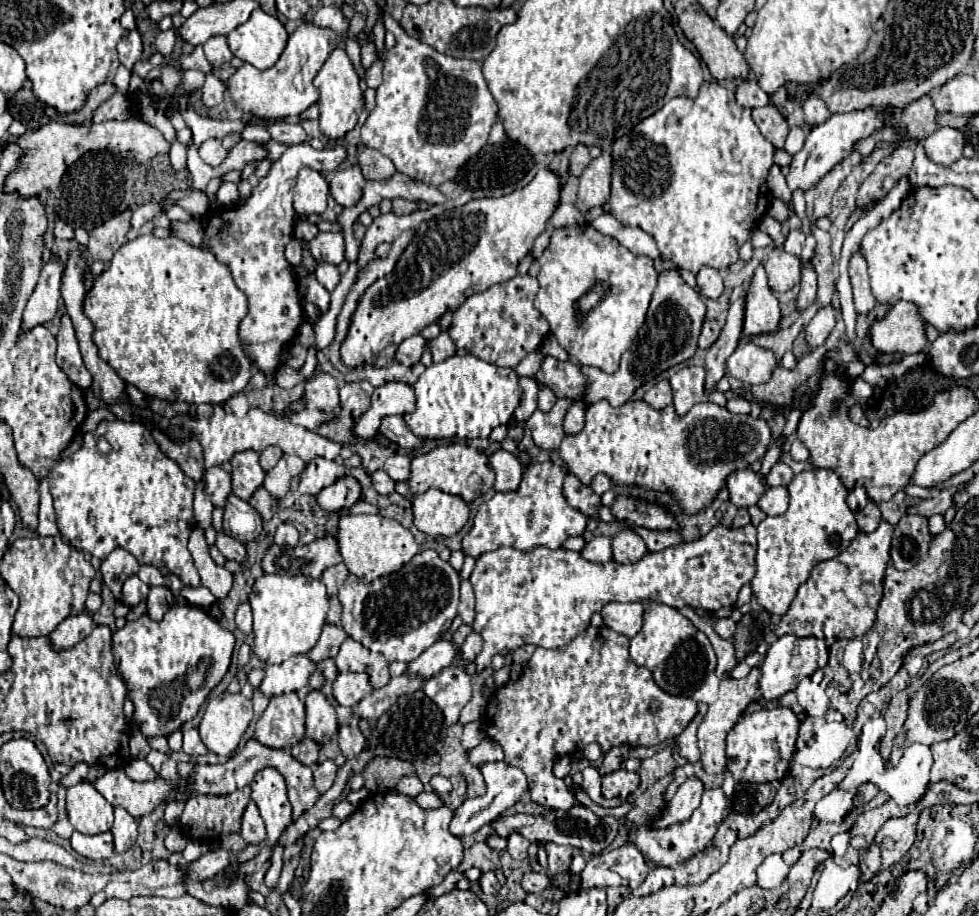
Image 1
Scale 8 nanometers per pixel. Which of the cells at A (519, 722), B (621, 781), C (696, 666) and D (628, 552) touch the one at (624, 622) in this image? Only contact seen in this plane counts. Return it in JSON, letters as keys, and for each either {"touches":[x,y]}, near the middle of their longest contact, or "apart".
{"A":{"touches":[615,630]},"B":"apart","C":{"touches":[643,617]},"D":"apart"}

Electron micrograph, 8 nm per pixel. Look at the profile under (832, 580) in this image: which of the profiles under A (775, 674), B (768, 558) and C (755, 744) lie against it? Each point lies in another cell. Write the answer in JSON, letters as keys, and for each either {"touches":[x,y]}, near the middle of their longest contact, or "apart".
{"A":{"touches":[805,636]},"B":{"touches":[813,567]},"C":"apart"}

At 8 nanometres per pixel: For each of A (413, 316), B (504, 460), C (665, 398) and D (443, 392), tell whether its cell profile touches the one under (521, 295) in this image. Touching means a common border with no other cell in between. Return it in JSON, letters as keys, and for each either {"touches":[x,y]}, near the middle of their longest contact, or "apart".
{"A":{"touches":[483,290]},"B":"apart","C":"apart","D":{"touches":[489,362]}}

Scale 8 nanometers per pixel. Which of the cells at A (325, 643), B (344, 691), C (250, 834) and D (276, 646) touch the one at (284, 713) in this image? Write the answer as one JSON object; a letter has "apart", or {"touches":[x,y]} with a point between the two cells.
{"A":"apart","B":"apart","C":"apart","D":"apart"}

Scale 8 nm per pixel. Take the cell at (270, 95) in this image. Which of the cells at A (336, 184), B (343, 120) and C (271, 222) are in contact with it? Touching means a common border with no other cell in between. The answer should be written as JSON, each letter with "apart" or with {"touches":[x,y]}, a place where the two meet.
{"A":"apart","B":{"touches":[319,70]},"C":"apart"}

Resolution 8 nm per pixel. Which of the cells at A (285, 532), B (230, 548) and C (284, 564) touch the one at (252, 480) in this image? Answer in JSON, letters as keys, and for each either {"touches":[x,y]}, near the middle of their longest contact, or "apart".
{"A":"apart","B":"apart","C":"apart"}

